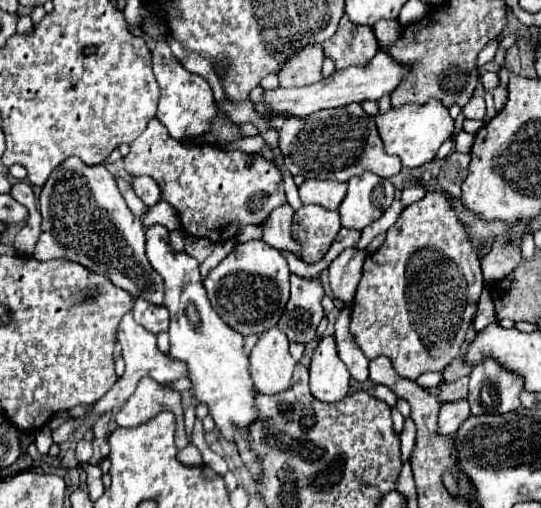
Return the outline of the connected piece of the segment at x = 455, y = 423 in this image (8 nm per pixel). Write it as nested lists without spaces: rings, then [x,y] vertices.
[[[466,399],[456,403],[446,403],[440,407],[440,419],[438,419],[438,435],[452,435],[464,419],[470,417],[470,405]]]

